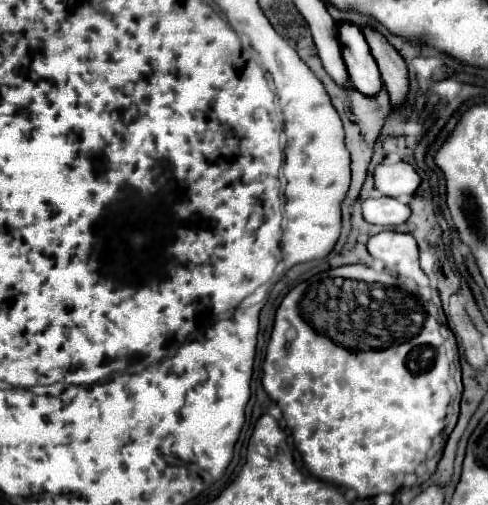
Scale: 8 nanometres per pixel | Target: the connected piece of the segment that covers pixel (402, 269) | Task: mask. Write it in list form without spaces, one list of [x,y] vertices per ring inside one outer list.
[[[381,231],[369,239],[367,249],[371,257],[383,261],[387,269],[395,269],[399,275],[413,279],[421,287],[429,285],[425,273],[419,267],[419,249],[413,235]]]

